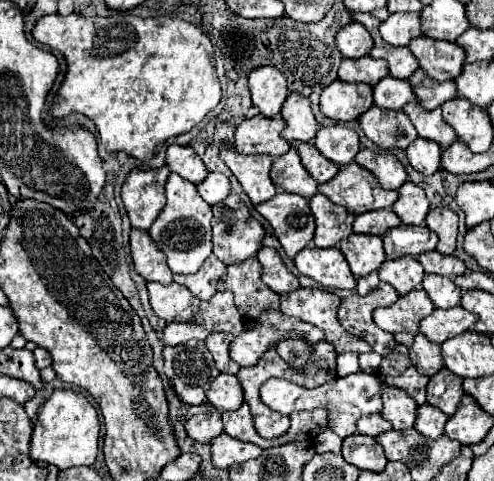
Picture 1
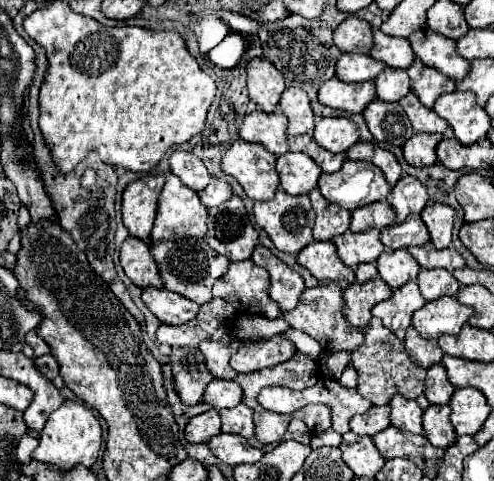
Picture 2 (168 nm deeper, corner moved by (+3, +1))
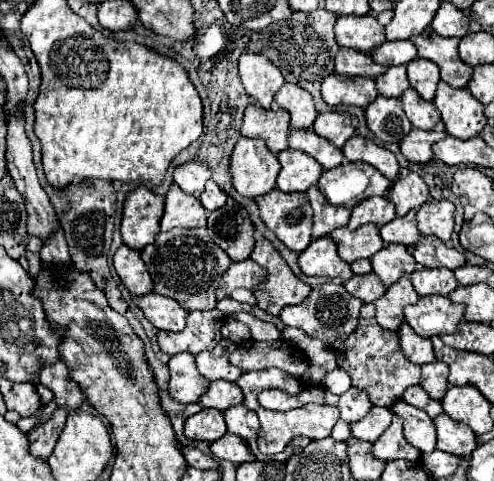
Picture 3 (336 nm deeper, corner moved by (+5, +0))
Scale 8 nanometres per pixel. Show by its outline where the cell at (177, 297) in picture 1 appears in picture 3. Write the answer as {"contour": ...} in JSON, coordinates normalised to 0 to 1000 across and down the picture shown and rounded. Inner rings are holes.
{"contour":[[[294,611],[273,615],[269,632],[285,640],[294,661],[318,682],[318,686],[342,686],[342,690],[366,690],[374,682],[379,649],[350,624],[326,611]]]}

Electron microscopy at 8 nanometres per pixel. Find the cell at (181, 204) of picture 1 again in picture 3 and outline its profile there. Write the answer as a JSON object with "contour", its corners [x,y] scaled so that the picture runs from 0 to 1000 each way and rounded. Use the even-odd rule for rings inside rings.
{"contour":[[[350,383],[334,407],[334,445],[326,453],[326,478],[346,474],[399,474],[419,466],[419,441],[391,403],[374,403],[358,383]]]}

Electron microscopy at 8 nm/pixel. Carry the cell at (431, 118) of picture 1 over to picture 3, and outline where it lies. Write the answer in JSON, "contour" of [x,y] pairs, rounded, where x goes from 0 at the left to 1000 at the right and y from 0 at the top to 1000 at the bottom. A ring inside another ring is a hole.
{"contour":[[[828,183],[828,191],[820,191],[812,200],[812,216],[816,216],[816,229],[820,229],[828,254],[836,258],[836,266],[877,270],[885,262],[889,229],[881,225],[877,212],[852,208],[852,200],[844,200],[844,191],[836,183]]]}

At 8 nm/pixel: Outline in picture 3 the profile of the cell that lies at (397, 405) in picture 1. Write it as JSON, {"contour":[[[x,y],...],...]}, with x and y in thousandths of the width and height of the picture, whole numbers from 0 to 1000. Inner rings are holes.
{"contour":[[[804,836],[796,844],[796,857],[812,865],[820,877],[820,911],[828,923],[836,923],[852,944],[872,944],[885,931],[885,902],[881,902],[881,881],[864,865],[864,857],[824,840],[824,836]]]}

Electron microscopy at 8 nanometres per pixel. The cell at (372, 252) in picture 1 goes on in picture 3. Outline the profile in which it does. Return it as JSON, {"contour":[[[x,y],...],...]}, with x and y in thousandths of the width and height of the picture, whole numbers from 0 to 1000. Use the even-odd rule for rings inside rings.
{"contour":[[[739,466],[723,478],[682,474],[670,482],[670,495],[682,507],[682,524],[706,549],[731,536],[751,536],[759,524],[775,516],[775,499],[759,466]]]}

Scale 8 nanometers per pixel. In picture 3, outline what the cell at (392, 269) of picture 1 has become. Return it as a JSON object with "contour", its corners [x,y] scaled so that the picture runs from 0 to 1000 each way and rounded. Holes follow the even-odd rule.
{"contour":[[[783,507],[783,511],[775,511],[751,536],[751,549],[755,549],[755,565],[775,582],[779,595],[796,590],[812,574],[828,574],[844,553],[840,536],[824,524],[820,507]]]}

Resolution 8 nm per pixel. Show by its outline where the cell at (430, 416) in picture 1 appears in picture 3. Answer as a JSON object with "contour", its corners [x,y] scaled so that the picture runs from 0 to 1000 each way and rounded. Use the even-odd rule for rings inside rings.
{"contour":[[[889,861],[881,873],[885,886],[885,931],[925,948],[949,948],[966,931],[966,906],[941,881],[913,873],[909,865]]]}

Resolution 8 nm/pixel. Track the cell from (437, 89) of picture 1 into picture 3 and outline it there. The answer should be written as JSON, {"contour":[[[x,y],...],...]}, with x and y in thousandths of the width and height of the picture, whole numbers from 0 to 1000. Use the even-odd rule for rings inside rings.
{"contour":[[[840,121],[824,133],[824,158],[832,183],[840,183],[856,208],[881,204],[881,187],[889,175],[889,141],[881,129],[860,121]]]}

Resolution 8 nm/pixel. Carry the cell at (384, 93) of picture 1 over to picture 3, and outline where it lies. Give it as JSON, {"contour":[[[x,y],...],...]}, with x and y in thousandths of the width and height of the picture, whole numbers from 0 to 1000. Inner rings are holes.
{"contour":[[[796,137],[787,141],[779,154],[759,162],[763,175],[763,191],[771,200],[783,204],[808,204],[824,183],[828,183],[828,166],[824,166],[824,141],[820,137]]]}

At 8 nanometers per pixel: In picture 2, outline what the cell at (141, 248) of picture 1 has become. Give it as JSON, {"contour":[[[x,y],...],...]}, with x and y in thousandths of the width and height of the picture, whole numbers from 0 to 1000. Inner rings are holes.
{"contour":[[[257,493],[245,514],[245,555],[257,568],[257,576],[285,601],[294,597],[330,597],[318,547],[302,522],[302,509],[294,501],[281,501],[277,493]]]}

